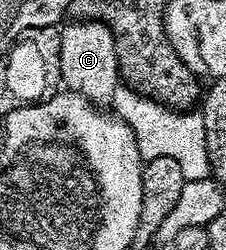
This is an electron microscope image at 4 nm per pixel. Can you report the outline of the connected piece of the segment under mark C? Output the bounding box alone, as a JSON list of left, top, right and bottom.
[59,19,121,106]

